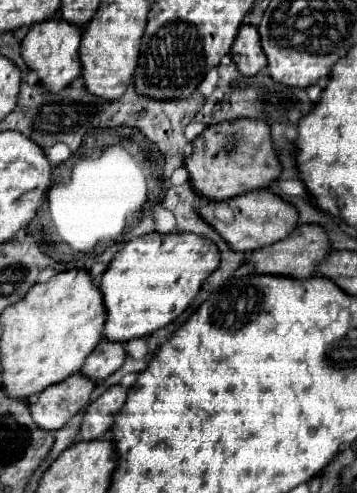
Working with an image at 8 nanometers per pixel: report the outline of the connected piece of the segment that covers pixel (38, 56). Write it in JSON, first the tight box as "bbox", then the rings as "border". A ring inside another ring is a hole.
{"bbox":[21,17,83,93],"border":[[[55,17],[55,19],[47,19],[47,21],[41,21],[41,23],[35,23],[29,29],[29,33],[25,35],[21,55],[27,61],[27,65],[33,71],[37,71],[41,83],[51,93],[57,93],[59,89],[67,87],[83,71],[83,65],[81,65],[81,59],[79,59],[81,33],[83,33],[81,27],[77,27],[73,23],[67,23],[61,17]]]}

